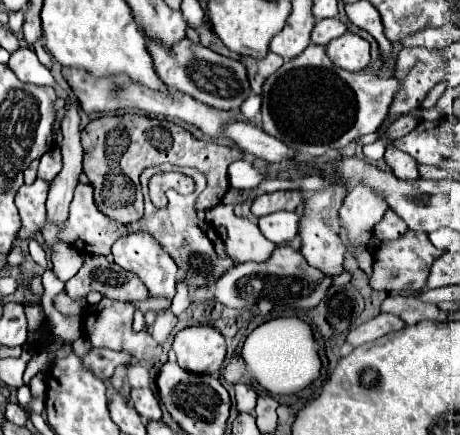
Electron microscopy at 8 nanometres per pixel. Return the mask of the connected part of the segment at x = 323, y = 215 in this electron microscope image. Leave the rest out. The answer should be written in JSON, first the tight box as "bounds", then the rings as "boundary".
{"bounds":[300,184,348,276],"boundary":[[[328,184],[324,190],[310,196],[310,204],[304,206],[306,210],[300,218],[300,238],[302,238],[300,252],[304,254],[304,258],[310,266],[314,266],[330,276],[338,276],[344,272],[346,248],[338,236],[338,230],[332,226],[330,218],[338,218],[338,208],[342,206],[342,200],[346,194],[348,194],[348,184]]]}

